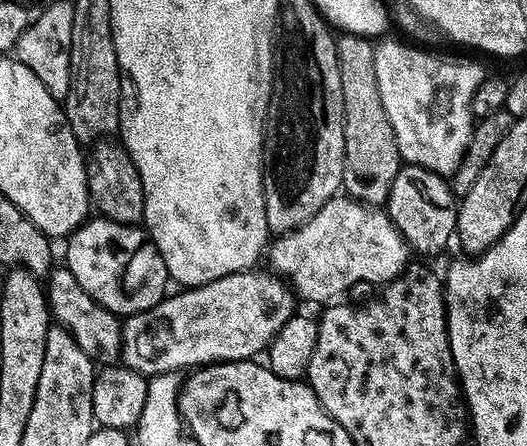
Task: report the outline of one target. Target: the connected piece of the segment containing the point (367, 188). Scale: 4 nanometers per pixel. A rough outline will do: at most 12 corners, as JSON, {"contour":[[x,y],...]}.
{"contour":[[335,42],[345,131],[342,192],[383,207],[401,158],[375,45]]}

